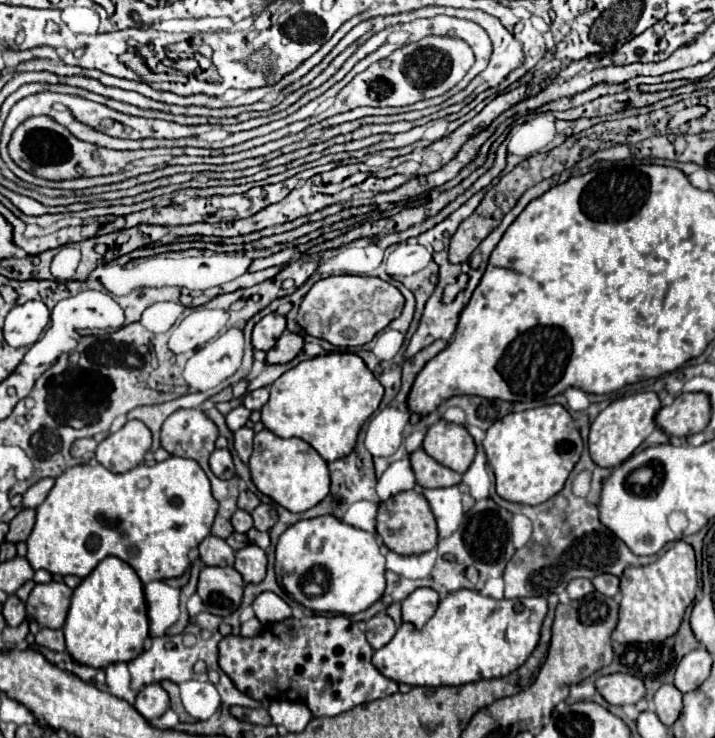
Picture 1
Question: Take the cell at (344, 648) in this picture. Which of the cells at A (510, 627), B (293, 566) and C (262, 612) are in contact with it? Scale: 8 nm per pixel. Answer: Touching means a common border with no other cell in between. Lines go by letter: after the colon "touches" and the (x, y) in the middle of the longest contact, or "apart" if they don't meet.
A: touches (380, 671)
B: touches (342, 614)
C: touches (276, 621)

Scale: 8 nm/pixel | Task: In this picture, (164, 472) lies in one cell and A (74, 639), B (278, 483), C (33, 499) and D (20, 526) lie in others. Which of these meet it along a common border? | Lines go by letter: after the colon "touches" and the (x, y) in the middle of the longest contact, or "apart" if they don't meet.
A: touches (119, 559)
B: apart
C: touches (47, 495)
D: touches (33, 526)

